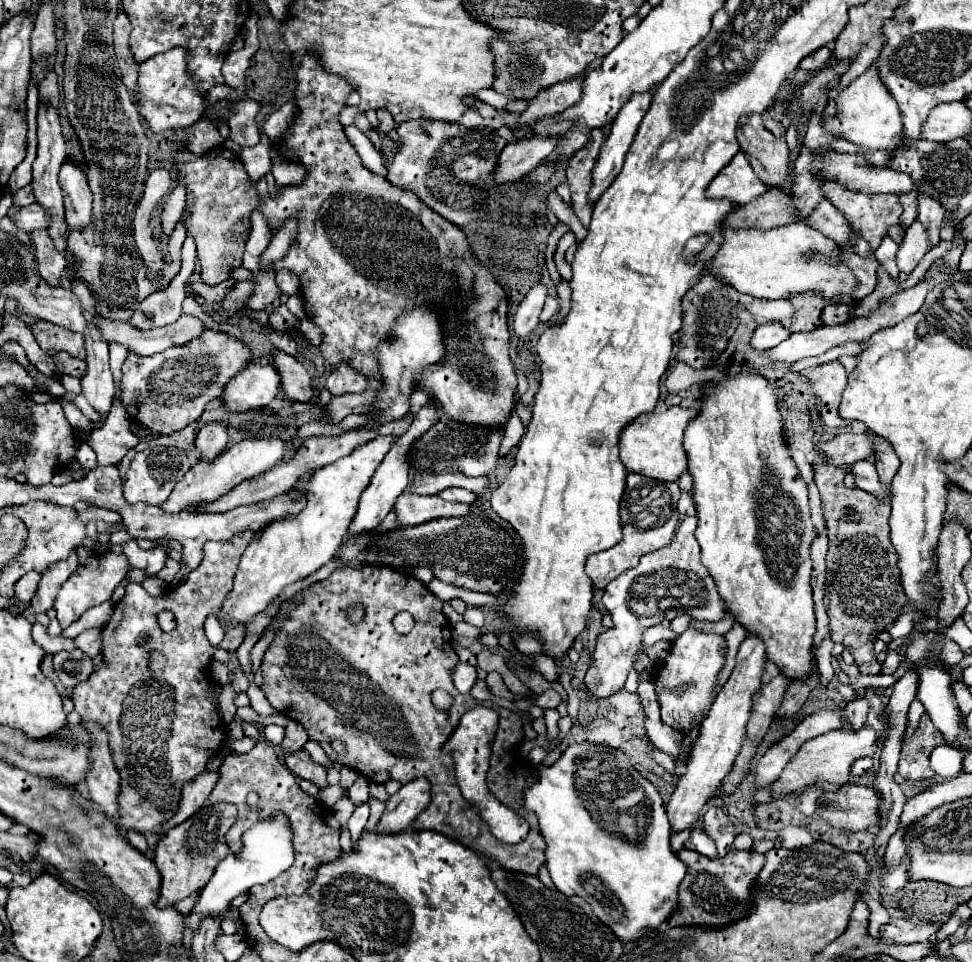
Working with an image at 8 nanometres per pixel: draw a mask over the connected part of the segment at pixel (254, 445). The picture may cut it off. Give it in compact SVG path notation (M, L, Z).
M253 437L253 439L243 439L241 443L229 447L225 453L215 457L213 461L199 459L199 461L195 461L191 465L191 469L175 485L173 493L169 495L169 501L165 501L165 505L161 505L161 509L165 509L167 513L179 513L183 509L189 509L191 505L201 503L201 501L215 501L223 493L227 493L229 489L239 485L243 479L255 477L259 473L265 473L273 465L277 465L285 455L285 447L291 447L293 451L297 451L299 443L297 443L297 439L291 439L287 443L287 441L283 441L279 437L263 437L263 439L255 439Z

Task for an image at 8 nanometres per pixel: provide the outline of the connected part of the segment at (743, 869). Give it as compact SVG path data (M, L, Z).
M681 849L677 857L687 865L687 875L679 885L677 911L667 919L669 927L681 925L725 925L741 919L749 909L749 889L755 883L757 873L765 865L765 857L755 851L731 849L723 859L709 859L691 849Z

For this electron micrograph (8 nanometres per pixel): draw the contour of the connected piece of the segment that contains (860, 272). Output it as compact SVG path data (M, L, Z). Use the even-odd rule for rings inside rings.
M845 249L843 251L843 259L847 261L847 265L853 269L853 273L857 275L859 279L859 287L853 291L851 297L847 299L841 299L843 303L851 303L851 301L859 301L863 299L865 295L869 295L873 289L875 289L875 271L877 271L877 261L873 259L861 259L859 255L853 253L853 249Z

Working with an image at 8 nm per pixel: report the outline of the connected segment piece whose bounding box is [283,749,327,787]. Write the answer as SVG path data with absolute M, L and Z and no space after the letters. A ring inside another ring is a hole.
M305 749L285 753L285 755L283 755L283 763L285 763L295 775L299 775L301 779L309 779L309 781L313 781L317 787L327 787L327 773L325 773L325 769L323 769L319 763L315 763Z

